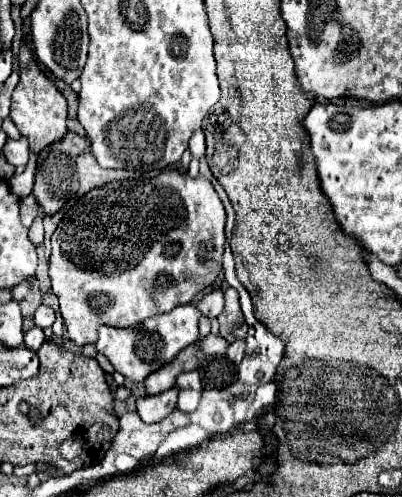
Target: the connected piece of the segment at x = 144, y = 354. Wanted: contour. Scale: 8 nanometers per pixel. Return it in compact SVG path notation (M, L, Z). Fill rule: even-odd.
M188 303L188 305L178 305L170 313L164 313L160 317L150 317L148 321L134 327L120 329L120 327L104 325L100 327L96 349L98 353L106 355L108 361L114 365L114 369L122 373L126 379L134 383L144 383L150 373L170 363L176 357L176 353L180 353L182 349L186 349L188 345L200 339L200 333L198 333L200 315L202 313L192 303Z

